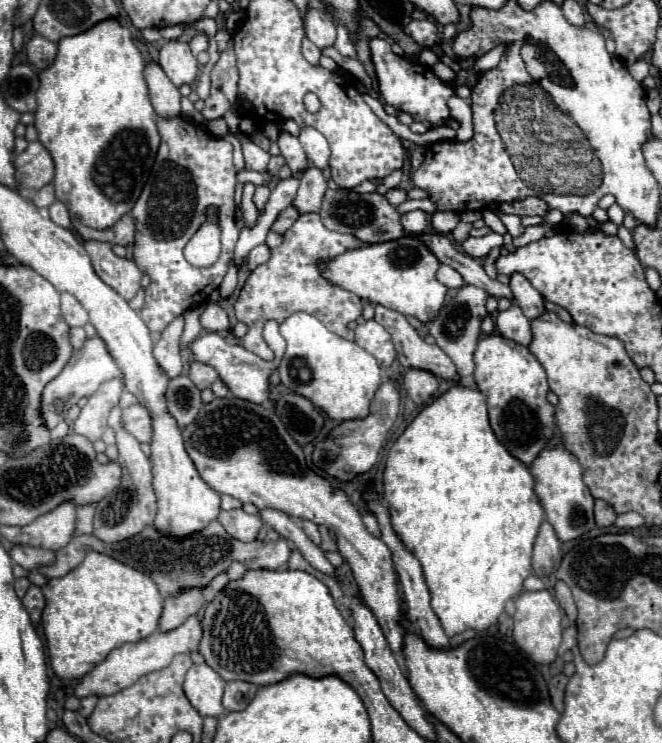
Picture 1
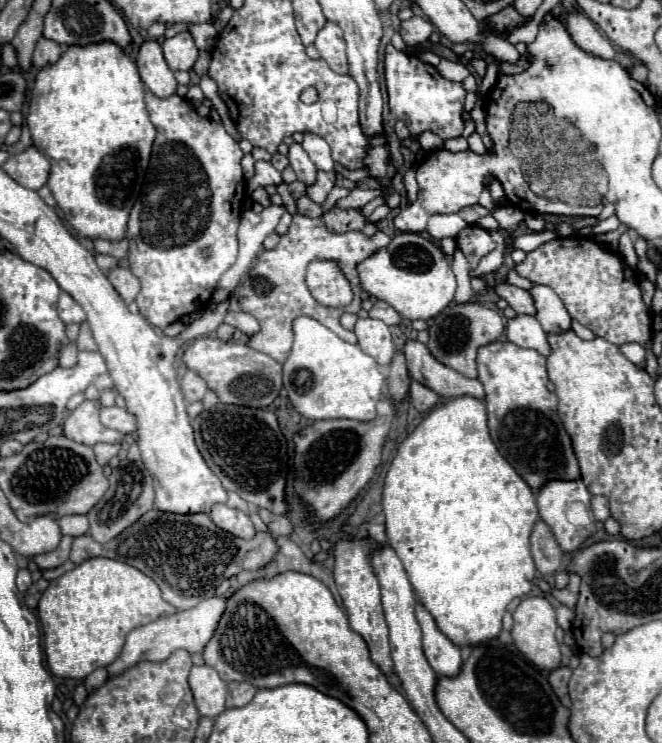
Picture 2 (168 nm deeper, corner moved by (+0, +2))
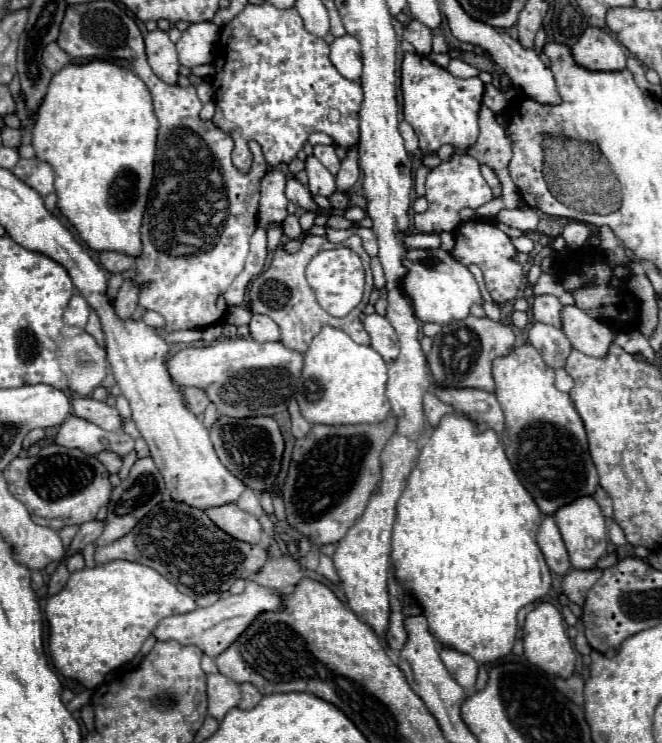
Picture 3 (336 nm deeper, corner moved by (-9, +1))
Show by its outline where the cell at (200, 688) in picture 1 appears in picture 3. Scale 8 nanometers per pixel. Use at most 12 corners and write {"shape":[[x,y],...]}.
{"shape":[[223,674],[207,676],[207,714],[215,720],[241,700],[239,684]]}

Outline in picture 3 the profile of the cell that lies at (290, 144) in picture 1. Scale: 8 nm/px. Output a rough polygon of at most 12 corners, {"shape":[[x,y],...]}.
{"shape":[[315,156],[307,158],[309,190],[329,198],[335,176]]}

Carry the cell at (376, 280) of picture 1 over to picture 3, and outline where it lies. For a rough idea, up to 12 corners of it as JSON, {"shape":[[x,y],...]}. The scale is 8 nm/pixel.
{"shape":[[411,250],[403,290],[421,322],[447,326],[483,304],[449,252]]}

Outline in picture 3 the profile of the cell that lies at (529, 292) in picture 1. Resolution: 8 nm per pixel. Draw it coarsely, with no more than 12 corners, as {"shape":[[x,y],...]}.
{"shape":[[577,306],[563,308],[563,332],[573,348],[607,356],[617,336],[609,324]]}

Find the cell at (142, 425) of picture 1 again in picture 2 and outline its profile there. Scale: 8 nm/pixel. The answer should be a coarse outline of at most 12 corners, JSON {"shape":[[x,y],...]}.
{"shape":[[102,407],[100,421],[120,433],[136,431],[126,407]]}

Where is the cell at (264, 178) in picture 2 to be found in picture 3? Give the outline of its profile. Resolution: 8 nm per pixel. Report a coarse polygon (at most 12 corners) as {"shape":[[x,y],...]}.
{"shape":[[295,178],[287,180],[287,198],[307,212],[317,212],[309,188]]}

